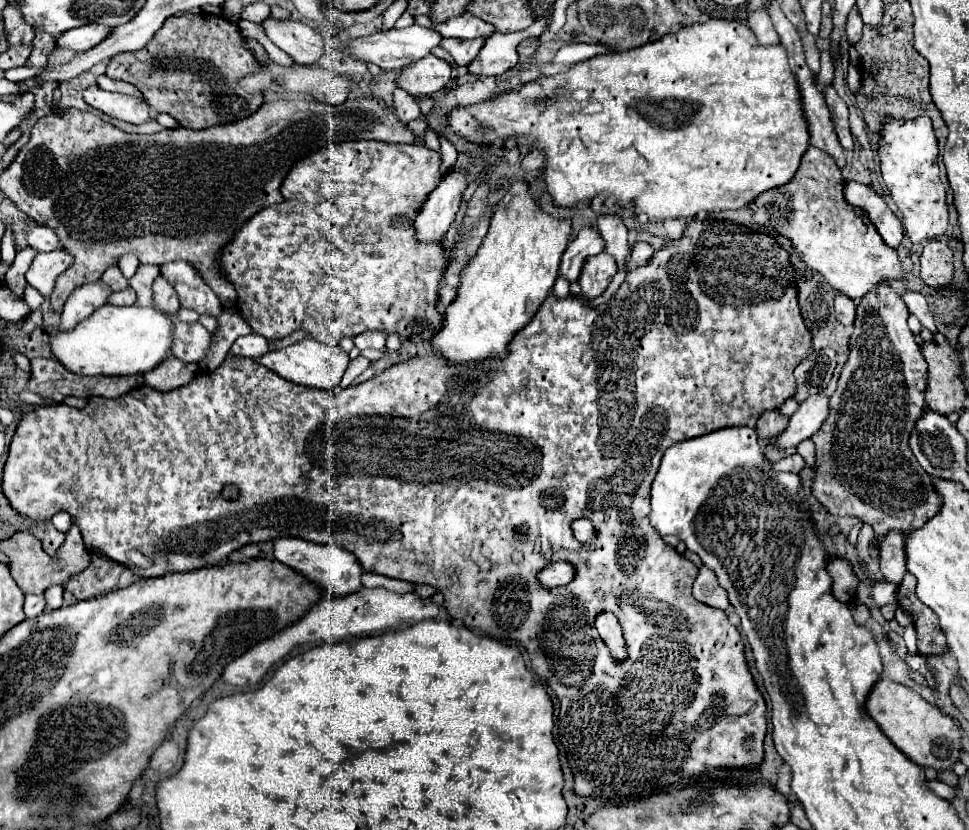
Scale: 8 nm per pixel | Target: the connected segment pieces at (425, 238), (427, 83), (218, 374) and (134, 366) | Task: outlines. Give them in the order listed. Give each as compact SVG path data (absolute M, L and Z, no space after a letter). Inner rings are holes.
M451 170L429 194L421 212L417 214L417 240L419 242L441 242L451 222L455 220L463 192L467 190L467 170Z
M425 56L415 64L407 64L399 72L397 86L407 90L411 96L429 96L443 90L449 78L451 66L445 60L437 56Z
M693 220L693 222L689 222L689 226L685 228L685 232L683 232L683 236L681 236L679 240L667 242L661 250L657 250L657 252L651 256L651 260L649 260L645 266L637 266L637 268L629 270L629 272L627 272L627 278L623 280L623 284L619 286L619 290L609 298L607 304L591 306L589 300L583 298L583 296L573 296L573 294L569 294L567 298L557 298L555 294L549 294L547 300L545 300L545 302L541 304L541 308L537 310L537 314L531 318L531 322L529 322L525 328L521 328L521 330L513 336L513 340L511 340L511 344L509 344L509 350L507 350L507 356L503 356L503 358L479 360L479 362L471 362L471 364L451 364L449 360L443 360L443 356L437 356L437 354L431 354L431 356L415 356L415 358L411 358L411 360L407 360L407 362L399 362L399 364L395 364L395 366L383 370L381 374L373 376L371 380L367 380L367 382L363 382L363 384L359 384L359 386L349 386L349 388L345 388L345 390L319 390L319 388L315 390L315 388L307 388L307 386L293 384L293 382L289 382L289 380L277 376L273 370L265 368L265 366L259 364L257 360L239 358L239 356L235 356L235 354L229 354L229 356L225 358L225 362L223 362L217 370L213 370L213 372L201 372L201 374L197 374L187 386L181 386L181 388L171 390L171 392L159 392L159 390L153 390L153 388L149 388L149 386L141 386L141 388L135 388L135 390L131 390L127 396L121 396L121 398L117 398L117 400L91 398L89 404L87 404L85 408L81 408L81 410L69 408L69 406L65 406L65 404L41 406L41 408L37 408L37 410L31 410L31 412L23 414L21 422L17 424L15 436L13 436L11 446L9 446L9 456L7 456L7 462L5 462L5 468L3 468L3 494L5 494L5 498L9 500L9 506L11 506L13 510L17 510L19 516L31 518L31 520L37 520L37 522L41 522L41 520L51 520L57 512L69 512L71 518L73 518L73 524L81 530L85 548L87 548L91 554L107 556L109 560L115 560L117 564L127 566L127 552L129 552L129 550L139 550L139 552L141 552L143 556L147 556L149 562L151 562L147 568L133 570L133 574L135 574L135 576L141 576L141 578L163 576L163 574L167 574L167 572L189 572L189 570L197 570L197 568L203 568L203 566L213 566L213 564L219 564L219 562L227 560L227 556L229 556L233 550L239 550L239 548L245 546L245 544L253 544L253 542L257 544L257 542L275 540L275 538L281 538L281 536L295 536L295 538L303 538L303 540L311 540L311 542L327 542L327 544L335 544L335 546L345 548L347 552L355 554L355 558L359 560L359 564L363 566L365 572L373 572L373 574L381 574L381 576L389 576L389 578L397 578L397 580L407 580L407 582L413 582L413 584L429 584L429 586L435 586L435 588L439 588L439 590L445 594L445 608L449 610L451 618L463 620L463 624L465 624L467 628L481 630L481 634L485 634L485 636L489 636L489 638L495 638L495 640L513 638L513 640L517 640L517 642L521 642L521 644L525 646L525 650L529 652L529 658L531 658L531 670L533 670L535 674L539 674L539 676L549 684L549 688L557 694L557 698L559 698L559 702L561 702L559 718L557 718L557 736L559 736L559 742L561 742L561 746L563 746L563 750L565 750L565 754L567 754L569 766L571 766L571 770L573 770L573 774L575 774L575 792L577 792L579 796L595 796L595 798L601 798L601 796L603 796L603 798L609 798L609 800L613 800L613 798L615 798L615 800L623 800L623 794L651 796L651 794L655 794L655 792L671 792L671 790L675 790L675 788L681 788L681 786L687 786L687 784L695 782L699 776L703 776L705 772L709 772L709 770L713 770L713 768L743 768L743 766L755 768L755 766L759 766L759 764L763 762L763 738L765 738L767 722L765 722L765 700L763 700L763 696L759 694L757 686L753 684L751 672L749 672L749 668L747 668L745 652L743 652L743 642L741 642L741 636L739 636L737 628L729 624L729 620L727 620L727 616L725 616L723 610L711 608L711 606L707 606L707 604L699 604L699 602L693 598L691 586L693 586L693 580L695 580L695 576L697 576L697 568L695 568L685 556L679 556L679 554L675 552L675 548L667 546L667 544L661 540L661 536L655 532L655 528L651 526L651 522L649 522L649 512L651 512L651 502L649 502L649 500L651 500L651 494L649 494L649 492L651 492L651 482L653 482L653 478L655 478L655 474L657 474L661 456L663 456L663 452L665 452L669 446L673 446L673 444L677 444L677 442L683 442L683 440L691 440L691 438L709 434L709 432L715 432L715 430L719 430L719 428L727 428L727 426L753 426L753 428L755 428L755 424L757 424L757 420L759 420L759 416L761 416L763 412L775 410L775 408L779 408L787 398L793 398L793 396L795 396L793 370L795 370L797 364L801 364L801 362L811 354L811 350L813 350L813 340L811 340L811 330L805 326L803 316L801 316L801 312L799 312L799 302L797 302L797 296L799 296L799 294L797 294L797 288L795 288L795 280L789 280L789 278L787 278L789 272L791 272L789 252L783 250L783 248L777 244L777 232L775 232L775 230L763 232L763 230L755 230L755 228L749 228L749 226L745 226L745 224L733 222L733 220L703 220L703 222ZM611 432L627 432L627 438L617 438L617 440L611 444ZM227 484L233 484L233 486L239 488L239 498L237 498L237 500L225 500L225 498L221 496L221 490L223 490L223 486L227 486ZM577 518L587 518L587 520L593 522L593 526L599 526L599 528L597 528L597 538L595 538L593 544L589 544L589 546L579 544L577 538L573 536L573 532L571 532L571 522L575 522ZM473 550L479 550L481 556L485 556L487 560L491 560L491 566L493 566L493 568L491 568L489 572L481 570L481 568L475 564L475 560L473 560ZM561 560L565 560L565 562L569 562L569 564L575 566L575 572L577 572L577 574L575 574L575 580L573 580L573 588L551 588L551 590L549 590L549 588L543 588L541 582L537 580L537 574L539 574L545 566L549 566L549 564L553 564L553 562L561 562ZM601 612L613 612L613 614L619 618L619 624L621 624L621 628L623 628L623 636L625 636L625 642L627 642L627 650L629 650L629 656L627 656L625 662L615 662L615 660L611 658L609 648L605 646L605 642L601 640L601 636L599 636L597 630L595 630L595 618L597 618Z
M111 306L97 308L69 332L49 336L51 354L73 374L79 376L129 376L145 374L165 360L171 350L173 320L147 306Z

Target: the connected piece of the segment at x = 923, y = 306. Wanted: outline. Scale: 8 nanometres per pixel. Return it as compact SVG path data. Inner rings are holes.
M907 292L907 294L903 296L903 300L905 300L905 304L907 304L909 312L911 312L911 314L915 314L915 316L919 318L919 322L921 322L927 330L931 330L931 334L937 334L933 314L931 314L931 310L929 310L929 306L927 306L925 298L923 298L919 292Z

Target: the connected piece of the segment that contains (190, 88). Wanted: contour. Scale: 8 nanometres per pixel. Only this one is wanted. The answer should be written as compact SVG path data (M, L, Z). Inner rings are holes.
M211 14L171 16L153 40L137 52L121 52L107 66L107 76L137 86L147 104L173 116L191 130L243 120L259 110L263 96L247 94L237 80L259 70L255 56L243 48L235 24Z

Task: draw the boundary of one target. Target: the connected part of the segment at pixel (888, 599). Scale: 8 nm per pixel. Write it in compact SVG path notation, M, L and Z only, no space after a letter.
M867 578L867 584L871 586L871 594L873 594L873 598L875 598L875 602L877 602L879 606L883 606L883 604L897 604L897 600L895 600L897 584L889 584L889 582L885 582L885 580L881 580L881 582L871 582L869 578Z

